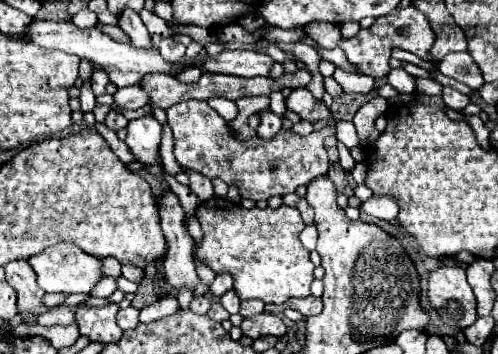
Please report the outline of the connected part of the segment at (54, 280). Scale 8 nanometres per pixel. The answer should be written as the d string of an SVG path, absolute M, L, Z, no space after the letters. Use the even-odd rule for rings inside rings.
M55 244L47 250L29 258L31 268L37 274L37 282L45 292L65 292L65 294L91 294L91 290L103 278L101 258L75 248L73 244Z

